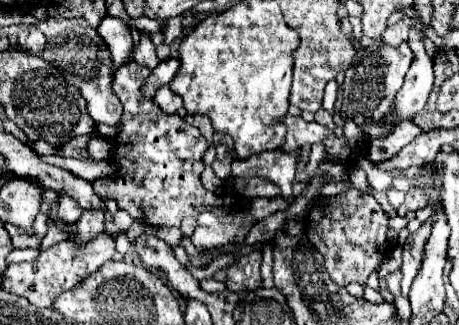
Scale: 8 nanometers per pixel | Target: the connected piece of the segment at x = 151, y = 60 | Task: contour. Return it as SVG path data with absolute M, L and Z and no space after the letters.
M145 32L141 34L141 40L139 40L139 46L135 48L133 60L143 66L149 66L149 68L155 68L159 64L159 58L155 54L155 44L151 42L149 34L145 34Z

